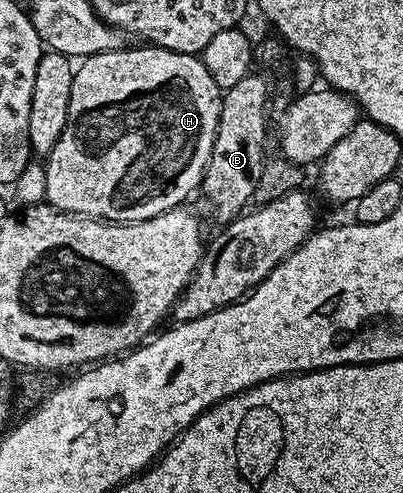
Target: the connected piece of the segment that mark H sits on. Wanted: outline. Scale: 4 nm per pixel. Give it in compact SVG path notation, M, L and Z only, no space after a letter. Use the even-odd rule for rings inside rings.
M123 47L112 53L98 53L87 57L74 69L71 102L68 103L69 121L59 137L59 141L50 150L44 161L46 170L46 201L61 213L77 213L79 217L96 217L103 221L147 221L169 209L177 209L193 189L202 184L208 159L216 139L216 127L222 110L223 90L208 75L204 63L192 53L177 53L157 47Z

